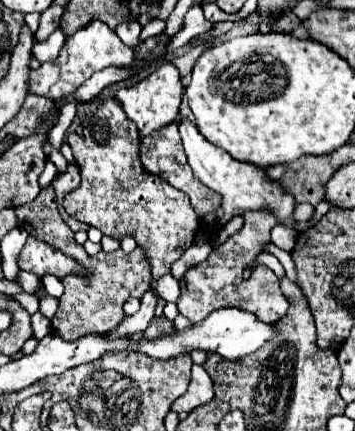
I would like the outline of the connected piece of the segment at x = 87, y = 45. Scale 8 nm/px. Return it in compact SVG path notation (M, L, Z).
M91 21L85 25L85 29L79 29L73 37L67 37L59 57L53 63L43 63L37 71L31 71L29 91L59 101L61 97L75 93L77 87L81 87L93 73L105 67L129 67L133 63L133 55L135 53L121 43L117 33L111 31L103 21Z

